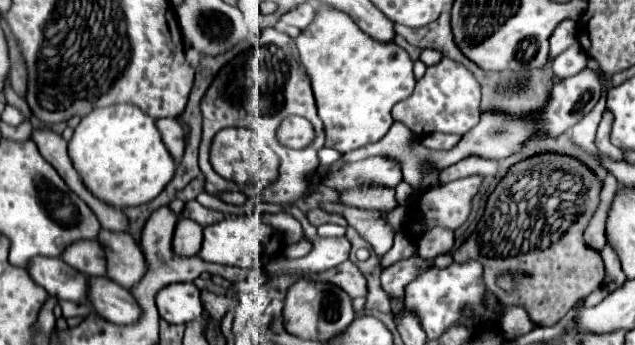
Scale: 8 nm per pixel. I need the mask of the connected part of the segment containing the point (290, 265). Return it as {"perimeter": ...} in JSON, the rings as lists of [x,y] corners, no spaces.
{"perimeter":[[[285,205],[285,211],[295,217],[302,225],[304,235],[312,240],[312,252],[298,260],[278,258],[268,266],[270,276],[282,274],[308,274],[308,272],[324,272],[338,264],[342,264],[350,254],[350,242],[346,236],[342,238],[320,238],[317,228],[312,226],[306,215],[295,205]]]}

